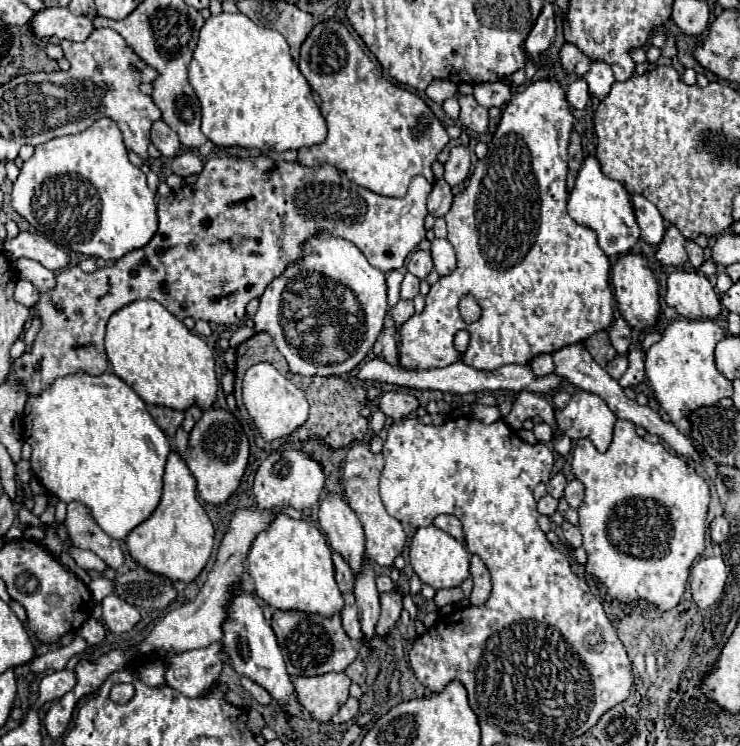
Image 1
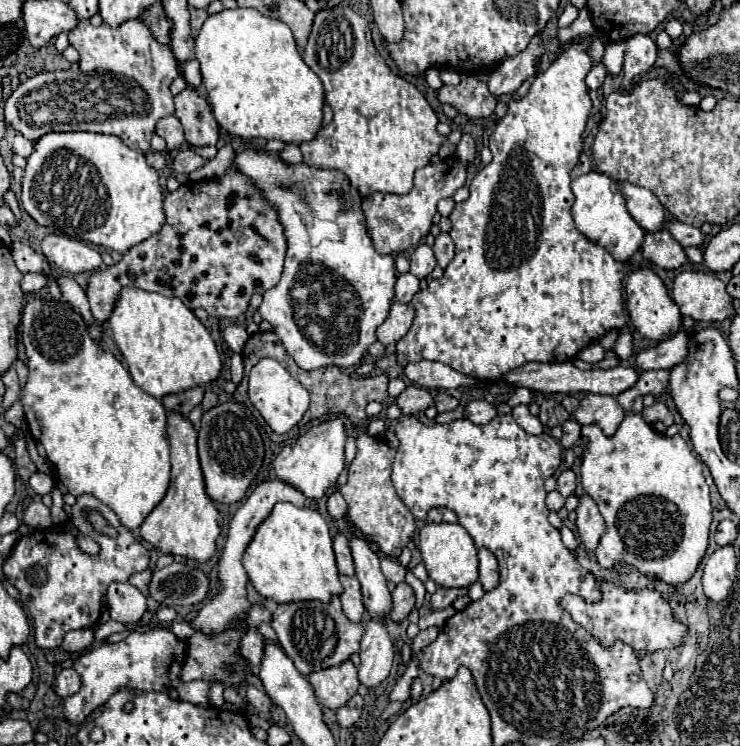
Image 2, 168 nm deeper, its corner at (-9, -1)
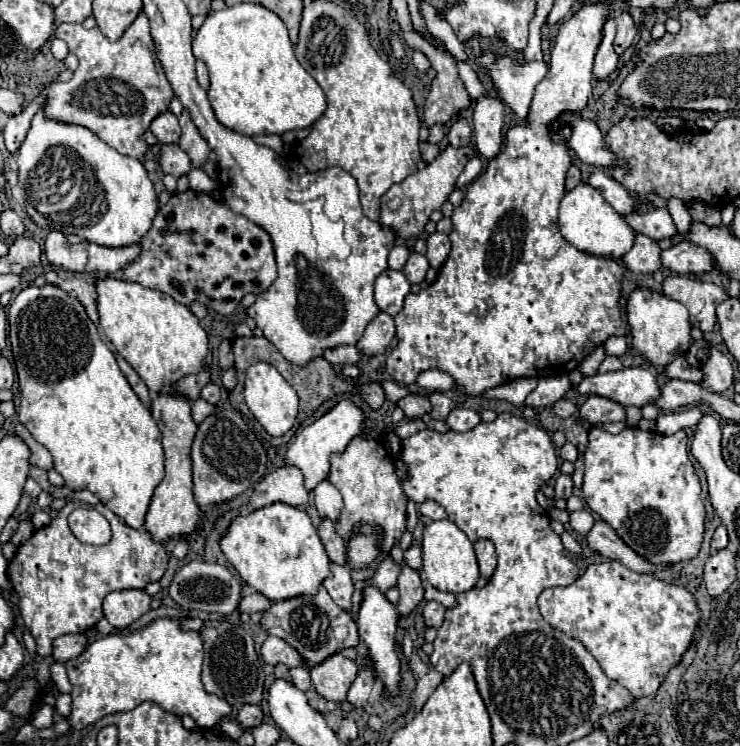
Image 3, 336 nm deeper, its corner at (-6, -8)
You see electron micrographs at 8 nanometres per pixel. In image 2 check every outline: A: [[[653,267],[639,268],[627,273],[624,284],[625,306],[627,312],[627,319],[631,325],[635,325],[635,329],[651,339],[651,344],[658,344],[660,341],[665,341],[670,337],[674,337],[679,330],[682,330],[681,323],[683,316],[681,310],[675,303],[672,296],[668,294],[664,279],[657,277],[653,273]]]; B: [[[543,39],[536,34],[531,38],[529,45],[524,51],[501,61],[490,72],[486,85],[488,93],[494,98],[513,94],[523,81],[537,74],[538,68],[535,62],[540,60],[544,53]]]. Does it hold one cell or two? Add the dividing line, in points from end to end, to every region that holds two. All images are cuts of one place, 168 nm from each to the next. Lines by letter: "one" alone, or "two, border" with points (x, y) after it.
A: one
B: one

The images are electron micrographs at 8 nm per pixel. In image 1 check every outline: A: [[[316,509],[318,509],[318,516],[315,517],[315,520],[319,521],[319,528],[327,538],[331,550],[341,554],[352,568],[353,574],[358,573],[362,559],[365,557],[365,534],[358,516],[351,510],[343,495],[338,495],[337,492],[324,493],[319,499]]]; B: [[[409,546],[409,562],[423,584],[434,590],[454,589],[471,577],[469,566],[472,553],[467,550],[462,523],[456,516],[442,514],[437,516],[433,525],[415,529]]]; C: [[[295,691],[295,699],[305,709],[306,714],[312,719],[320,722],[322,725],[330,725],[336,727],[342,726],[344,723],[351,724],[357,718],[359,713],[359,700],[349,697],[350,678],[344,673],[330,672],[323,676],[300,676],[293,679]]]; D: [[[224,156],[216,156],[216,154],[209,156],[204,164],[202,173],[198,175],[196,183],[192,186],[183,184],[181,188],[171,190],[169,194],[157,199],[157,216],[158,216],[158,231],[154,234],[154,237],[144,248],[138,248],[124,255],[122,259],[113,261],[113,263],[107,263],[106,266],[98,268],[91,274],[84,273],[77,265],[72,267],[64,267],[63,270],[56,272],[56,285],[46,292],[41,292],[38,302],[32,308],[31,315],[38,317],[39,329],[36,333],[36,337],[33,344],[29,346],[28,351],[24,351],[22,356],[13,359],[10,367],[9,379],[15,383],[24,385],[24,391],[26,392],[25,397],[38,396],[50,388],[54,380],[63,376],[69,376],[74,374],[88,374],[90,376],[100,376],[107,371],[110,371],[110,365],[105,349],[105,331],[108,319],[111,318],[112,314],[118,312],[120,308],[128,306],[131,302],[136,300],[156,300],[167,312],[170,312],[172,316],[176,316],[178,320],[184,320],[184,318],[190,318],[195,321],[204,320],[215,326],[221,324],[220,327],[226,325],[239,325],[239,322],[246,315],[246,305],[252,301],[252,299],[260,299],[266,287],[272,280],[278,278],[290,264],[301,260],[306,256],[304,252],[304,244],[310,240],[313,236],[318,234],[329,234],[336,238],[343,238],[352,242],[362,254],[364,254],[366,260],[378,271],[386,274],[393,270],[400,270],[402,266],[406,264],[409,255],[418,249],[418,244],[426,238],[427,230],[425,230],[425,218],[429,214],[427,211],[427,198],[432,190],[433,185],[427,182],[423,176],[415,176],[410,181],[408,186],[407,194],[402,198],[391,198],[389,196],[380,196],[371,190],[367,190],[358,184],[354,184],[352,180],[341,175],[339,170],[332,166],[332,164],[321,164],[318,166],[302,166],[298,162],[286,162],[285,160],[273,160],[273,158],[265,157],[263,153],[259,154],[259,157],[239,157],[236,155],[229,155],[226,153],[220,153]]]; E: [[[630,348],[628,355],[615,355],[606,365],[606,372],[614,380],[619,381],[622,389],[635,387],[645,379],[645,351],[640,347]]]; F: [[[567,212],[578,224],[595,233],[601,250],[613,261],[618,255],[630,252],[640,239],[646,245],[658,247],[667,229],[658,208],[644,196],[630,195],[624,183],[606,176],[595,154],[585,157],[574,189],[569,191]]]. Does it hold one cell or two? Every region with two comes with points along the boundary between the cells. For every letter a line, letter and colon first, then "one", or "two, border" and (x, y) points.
A: one
B: two, border (433, 525), (449, 533), (464, 543)
C: two, border (349, 697), (331, 718), (331, 723)
D: one
E: two, border (627, 355), (626, 369), (619, 378), (619, 381)
F: two, border (632, 195), (633, 211), (641, 238)

